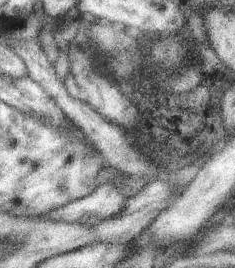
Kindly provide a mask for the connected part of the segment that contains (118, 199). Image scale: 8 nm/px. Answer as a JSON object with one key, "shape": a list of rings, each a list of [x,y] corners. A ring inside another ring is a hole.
{"shape":[[[107,183],[102,184],[92,194],[65,206],[54,208],[39,217],[44,220],[52,220],[52,222],[66,222],[68,224],[86,221],[90,218],[94,220],[96,218],[110,218],[110,216],[122,212],[124,202],[126,200],[122,198],[122,194],[114,186],[110,186],[110,183]]]}

